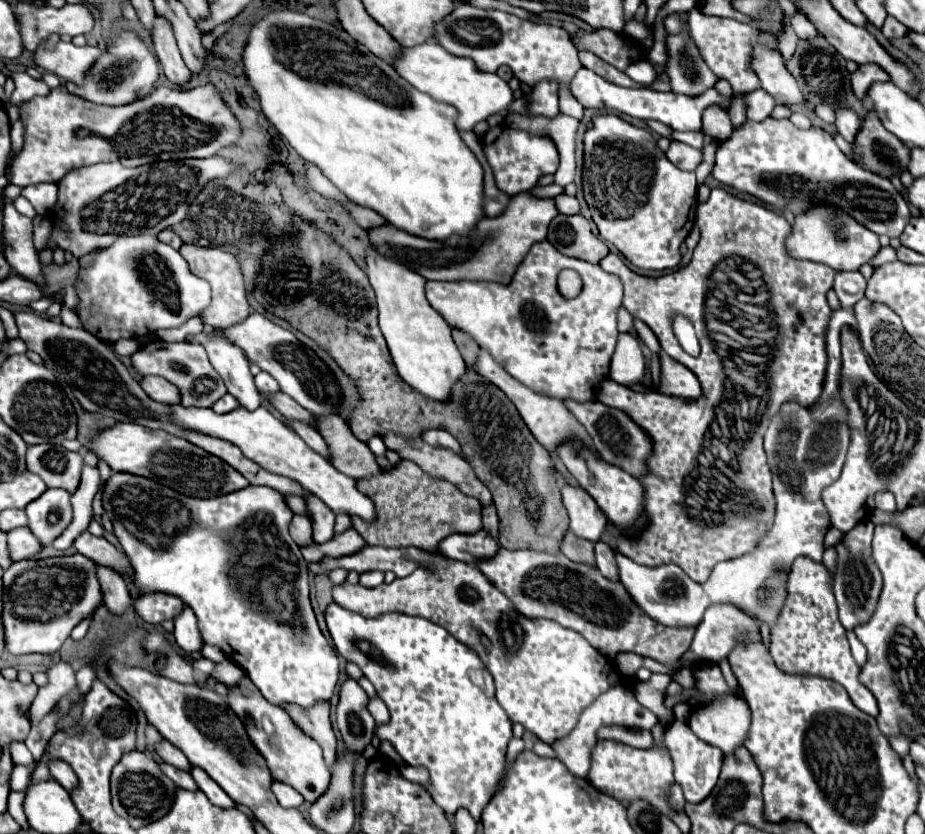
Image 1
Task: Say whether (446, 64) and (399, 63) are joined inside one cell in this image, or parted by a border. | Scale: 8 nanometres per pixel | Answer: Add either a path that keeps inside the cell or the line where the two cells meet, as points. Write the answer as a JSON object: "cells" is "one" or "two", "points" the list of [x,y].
{"cells":"one","points":[[423,65]]}

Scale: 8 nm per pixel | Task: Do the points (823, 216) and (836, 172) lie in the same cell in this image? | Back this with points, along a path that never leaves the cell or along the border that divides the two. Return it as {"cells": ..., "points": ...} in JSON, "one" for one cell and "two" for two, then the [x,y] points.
{"cells":"two","points":[[795,216],[806,212],[807,209],[814,208],[818,204],[832,206],[837,211],[848,213],[848,216],[854,217],[863,227],[879,236]]}

